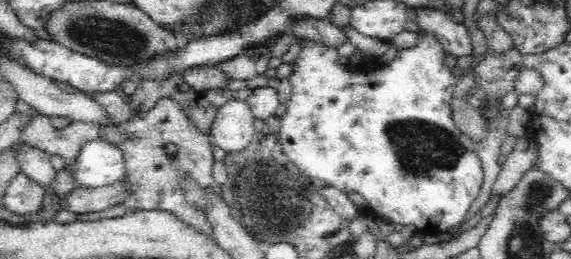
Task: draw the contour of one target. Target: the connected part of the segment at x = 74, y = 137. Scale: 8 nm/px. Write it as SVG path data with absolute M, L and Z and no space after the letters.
M36 115L30 124L20 132L20 140L25 144L28 144L42 152L45 152L49 156L60 156L64 160L63 169L72 176L72 168L76 167L77 156L81 151L84 144L90 142L90 140L96 140L99 137L99 128L94 124L86 122L71 122L69 125L62 129L56 129L50 124L48 116Z

